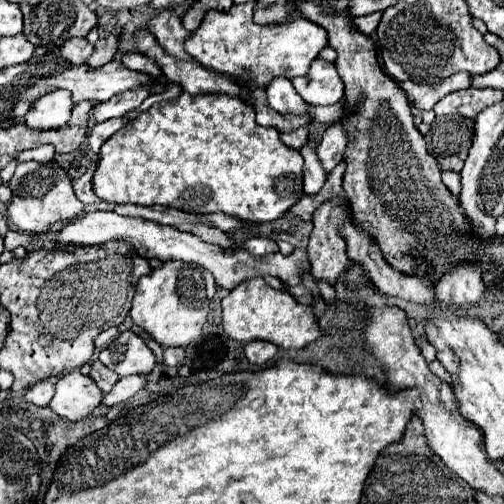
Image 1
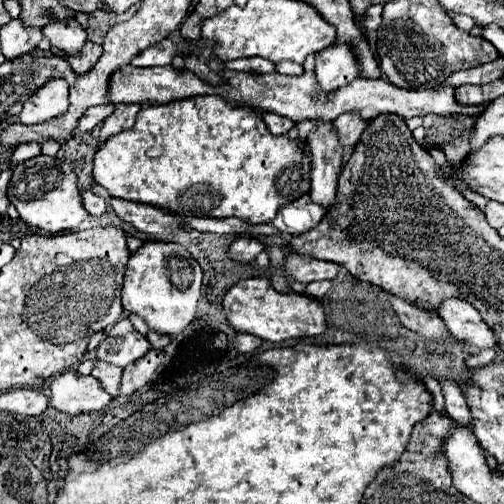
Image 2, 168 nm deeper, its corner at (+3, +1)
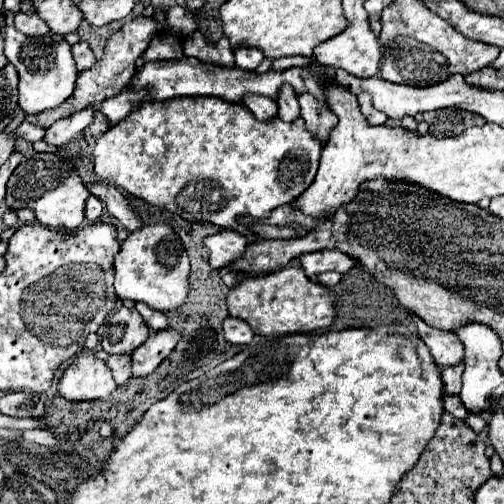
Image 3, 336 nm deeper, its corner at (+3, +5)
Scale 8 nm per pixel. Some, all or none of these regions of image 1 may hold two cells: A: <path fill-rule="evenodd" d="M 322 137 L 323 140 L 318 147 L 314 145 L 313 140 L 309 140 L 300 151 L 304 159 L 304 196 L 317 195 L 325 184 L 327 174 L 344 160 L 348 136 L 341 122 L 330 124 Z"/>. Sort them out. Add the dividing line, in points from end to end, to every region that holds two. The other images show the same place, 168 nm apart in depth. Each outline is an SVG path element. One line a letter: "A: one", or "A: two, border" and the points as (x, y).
A: two, border (316, 147), (315, 151), (318, 161), (326, 174)

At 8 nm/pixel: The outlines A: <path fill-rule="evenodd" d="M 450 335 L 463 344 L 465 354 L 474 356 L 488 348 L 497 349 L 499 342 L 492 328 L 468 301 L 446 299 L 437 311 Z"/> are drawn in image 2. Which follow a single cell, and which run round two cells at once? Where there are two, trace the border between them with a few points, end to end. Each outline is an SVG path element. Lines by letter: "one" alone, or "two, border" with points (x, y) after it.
A: one

